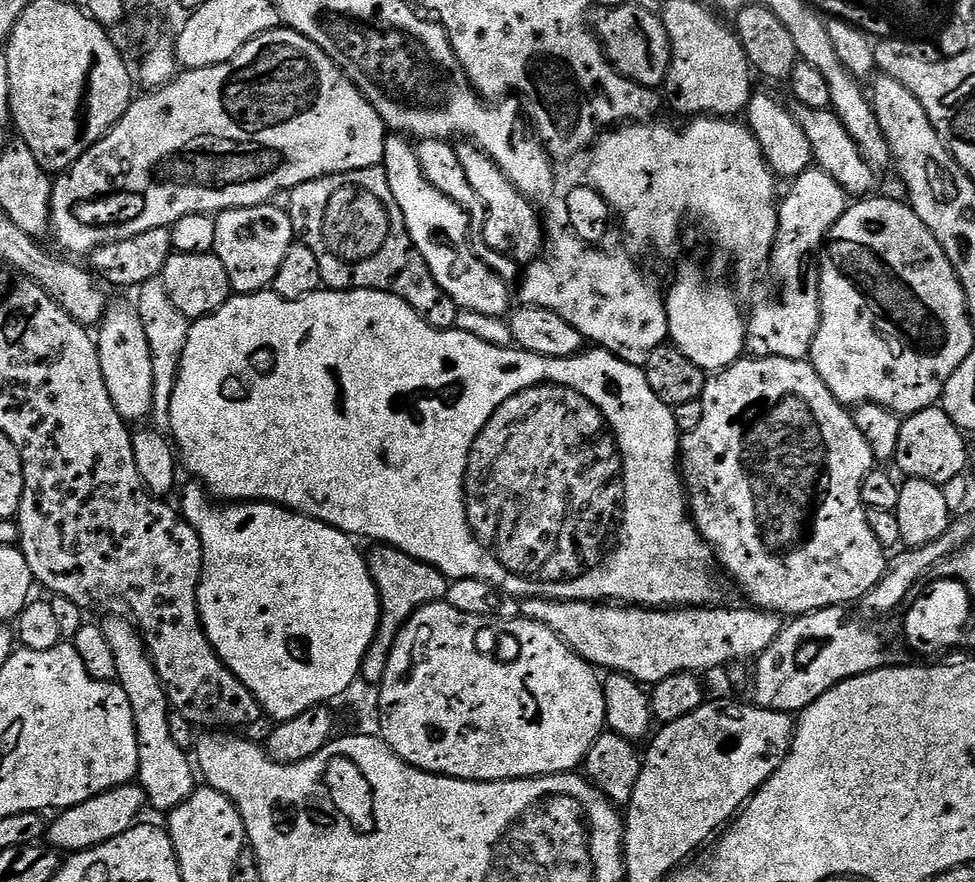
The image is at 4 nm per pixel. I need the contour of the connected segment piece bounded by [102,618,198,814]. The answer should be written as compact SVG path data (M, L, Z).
M103 621L106 642L114 650L114 663L118 665L115 683L126 690L126 698L130 698L130 710L134 714L134 726L138 738L138 770L136 775L140 789L144 791L144 799L149 809L170 814L186 798L190 798L198 787L198 772L190 759L189 753L174 742L174 734L170 734L170 714L172 709L168 695L158 678L158 670L154 666L148 649L144 647L144 639L133 621Z

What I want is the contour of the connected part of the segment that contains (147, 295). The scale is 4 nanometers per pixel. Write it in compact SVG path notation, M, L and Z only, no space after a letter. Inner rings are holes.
M163 275L150 278L135 293L134 307L142 318L142 326L146 330L146 342L150 342L150 362L154 366L154 402L150 417L151 427L165 434L171 433L170 398L174 398L174 386L178 382L182 350L186 350L186 338L190 321L187 316L170 302L170 294L166 294L166 282Z

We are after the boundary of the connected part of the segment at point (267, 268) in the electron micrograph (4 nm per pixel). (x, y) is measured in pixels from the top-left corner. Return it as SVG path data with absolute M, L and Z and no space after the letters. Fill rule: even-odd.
M270 203L250 206L249 208L231 208L215 217L214 249L216 256L226 266L226 274L230 274L232 291L236 294L263 292L271 285L272 279L278 274L278 266L282 266L282 258L286 258L286 250L294 242L292 223L287 212L276 210Z

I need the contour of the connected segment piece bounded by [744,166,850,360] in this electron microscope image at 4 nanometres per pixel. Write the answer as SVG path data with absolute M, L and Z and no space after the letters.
M819 166L808 168L801 176L791 181L788 193L783 193L778 207L778 230L772 247L772 280L780 289L772 288L764 292L752 304L752 313L747 313L744 330L744 346L749 357L790 358L791 360L808 360L812 351L812 343L818 334L820 325L820 269L814 263L814 257L823 249L828 232L842 218L844 211L850 207L850 197L847 192L830 178Z

